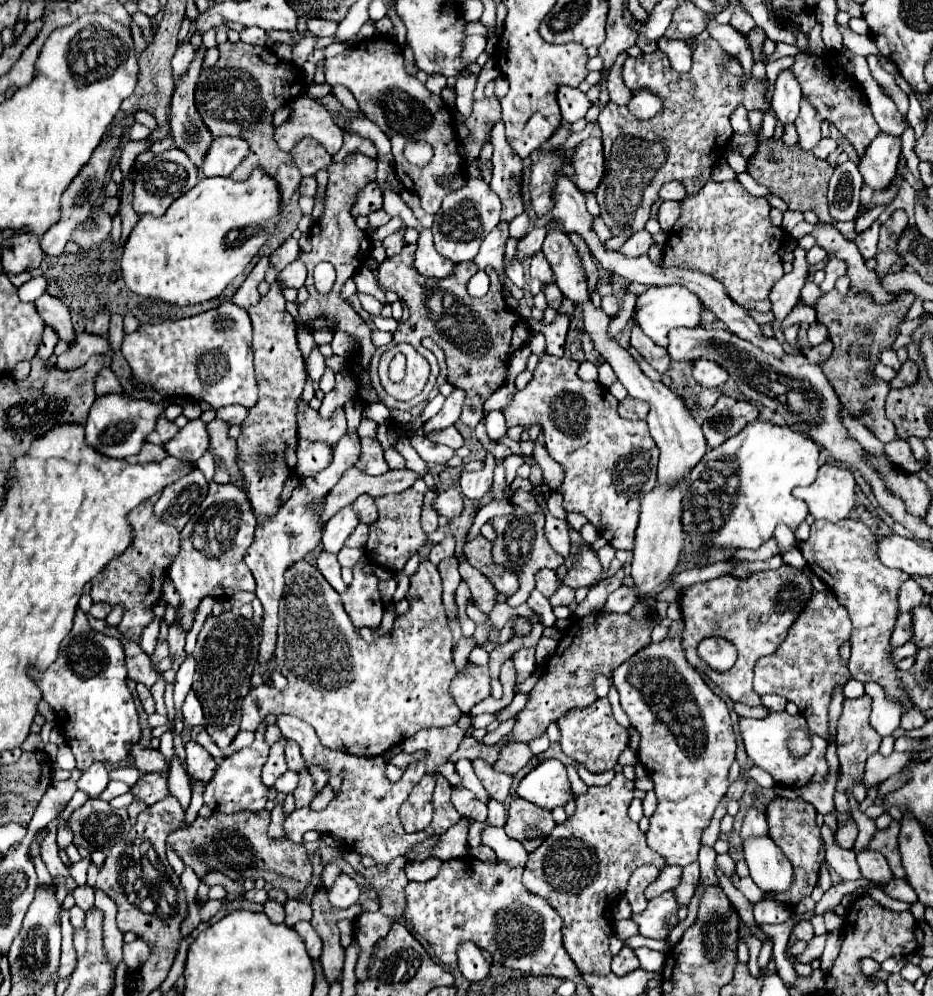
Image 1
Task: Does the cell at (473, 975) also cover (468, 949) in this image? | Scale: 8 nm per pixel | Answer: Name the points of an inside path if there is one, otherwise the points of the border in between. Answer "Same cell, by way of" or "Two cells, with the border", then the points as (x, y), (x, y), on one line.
Same cell, by way of (470, 970)

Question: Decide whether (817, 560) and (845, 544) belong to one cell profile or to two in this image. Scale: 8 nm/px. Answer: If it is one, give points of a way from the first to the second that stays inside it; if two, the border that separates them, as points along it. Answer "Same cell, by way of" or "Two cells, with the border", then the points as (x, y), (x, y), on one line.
Same cell, by way of (831, 554)

